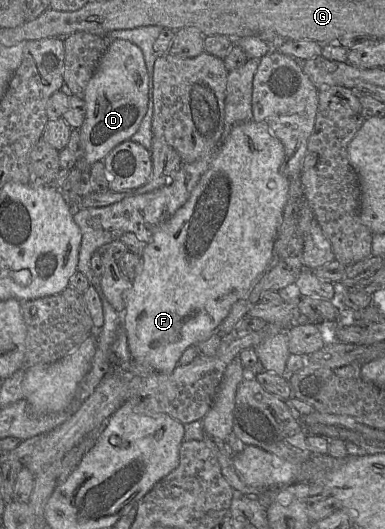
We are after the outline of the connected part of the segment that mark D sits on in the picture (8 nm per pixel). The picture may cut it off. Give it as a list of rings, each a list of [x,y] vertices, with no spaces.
[[[110,40],[83,96],[85,120],[79,128],[84,143],[84,159],[92,165],[103,159],[138,131],[149,103],[149,76],[142,50],[126,40]]]

